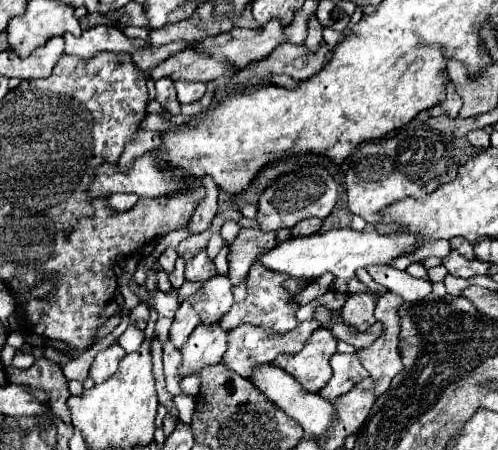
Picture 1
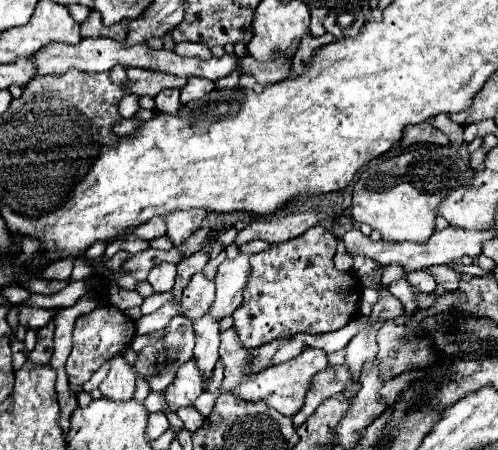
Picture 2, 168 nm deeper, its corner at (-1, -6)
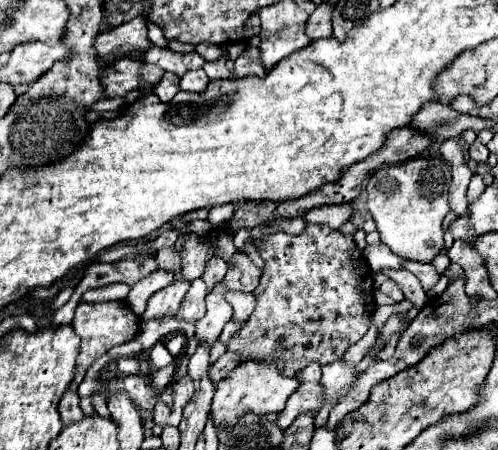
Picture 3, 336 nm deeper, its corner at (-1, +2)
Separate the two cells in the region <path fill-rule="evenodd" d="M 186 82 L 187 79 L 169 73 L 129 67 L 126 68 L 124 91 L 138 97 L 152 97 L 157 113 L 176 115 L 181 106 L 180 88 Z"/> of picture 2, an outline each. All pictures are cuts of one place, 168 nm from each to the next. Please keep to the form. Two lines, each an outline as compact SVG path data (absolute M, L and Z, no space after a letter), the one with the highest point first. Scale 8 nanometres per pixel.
M126 68L126 85L124 91L134 96L155 98L161 90L180 89L187 79L172 76L169 73L153 72L141 68Z
M180 89L161 90L159 95L154 98L156 112L160 114L176 115L181 106L180 95Z

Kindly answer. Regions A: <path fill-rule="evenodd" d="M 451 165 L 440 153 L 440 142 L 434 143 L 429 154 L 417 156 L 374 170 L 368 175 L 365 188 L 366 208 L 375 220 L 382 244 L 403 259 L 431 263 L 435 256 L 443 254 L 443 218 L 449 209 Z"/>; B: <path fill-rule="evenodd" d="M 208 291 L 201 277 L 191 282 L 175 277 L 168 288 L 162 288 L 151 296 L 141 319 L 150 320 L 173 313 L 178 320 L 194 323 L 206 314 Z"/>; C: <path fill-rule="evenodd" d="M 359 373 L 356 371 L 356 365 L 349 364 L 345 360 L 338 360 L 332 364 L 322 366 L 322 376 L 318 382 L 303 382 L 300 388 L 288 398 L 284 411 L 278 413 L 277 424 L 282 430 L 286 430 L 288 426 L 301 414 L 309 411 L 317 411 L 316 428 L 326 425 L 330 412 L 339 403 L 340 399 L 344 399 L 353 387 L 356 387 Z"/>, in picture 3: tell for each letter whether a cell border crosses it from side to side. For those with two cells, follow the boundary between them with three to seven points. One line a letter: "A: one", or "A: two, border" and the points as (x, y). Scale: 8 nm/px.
A: one
B: two, border (190, 282), (188, 290), (180, 301), (176, 314)
C: two, border (320, 380), (320, 384), (324, 389), (324, 401), (318, 411)

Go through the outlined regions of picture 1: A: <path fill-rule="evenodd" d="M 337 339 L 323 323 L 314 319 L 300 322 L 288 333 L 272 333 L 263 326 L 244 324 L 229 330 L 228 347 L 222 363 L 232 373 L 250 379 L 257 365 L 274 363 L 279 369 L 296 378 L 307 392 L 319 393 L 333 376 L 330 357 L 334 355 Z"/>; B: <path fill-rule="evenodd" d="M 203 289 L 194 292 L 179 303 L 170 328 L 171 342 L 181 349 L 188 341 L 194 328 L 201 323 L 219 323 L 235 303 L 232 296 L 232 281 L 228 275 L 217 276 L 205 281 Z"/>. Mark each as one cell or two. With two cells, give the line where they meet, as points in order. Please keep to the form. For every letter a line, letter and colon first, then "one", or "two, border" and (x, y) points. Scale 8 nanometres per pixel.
A: two, border (322, 327), (319, 327), (296, 353), (281, 353), (274, 362)
B: two, border (203, 289), (204, 297), (194, 307), (201, 322)

